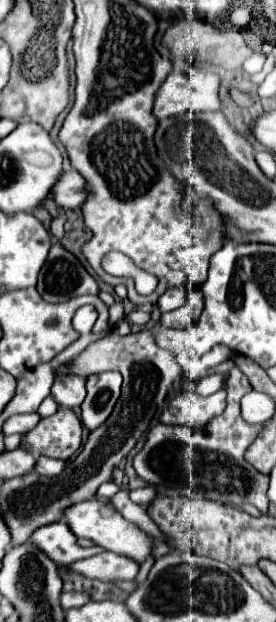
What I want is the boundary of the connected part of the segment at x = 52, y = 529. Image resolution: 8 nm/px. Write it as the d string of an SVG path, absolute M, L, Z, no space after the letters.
M62 520L34 530L32 536L28 538L28 542L34 544L38 550L42 550L58 566L66 566L76 560L90 558L94 554L104 552L100 546L80 548L76 544L76 536L70 532L70 528L66 528L66 524L62 524Z

